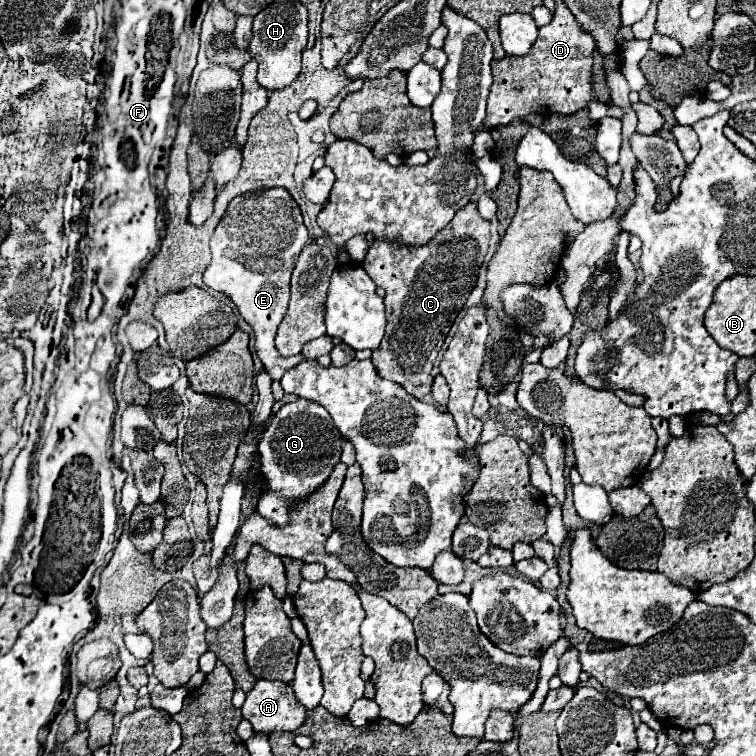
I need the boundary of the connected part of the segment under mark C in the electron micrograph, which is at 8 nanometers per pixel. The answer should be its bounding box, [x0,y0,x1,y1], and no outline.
[362,201,490,399]

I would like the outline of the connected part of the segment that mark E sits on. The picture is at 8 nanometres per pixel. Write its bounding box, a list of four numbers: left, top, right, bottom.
[204,187,308,381]

